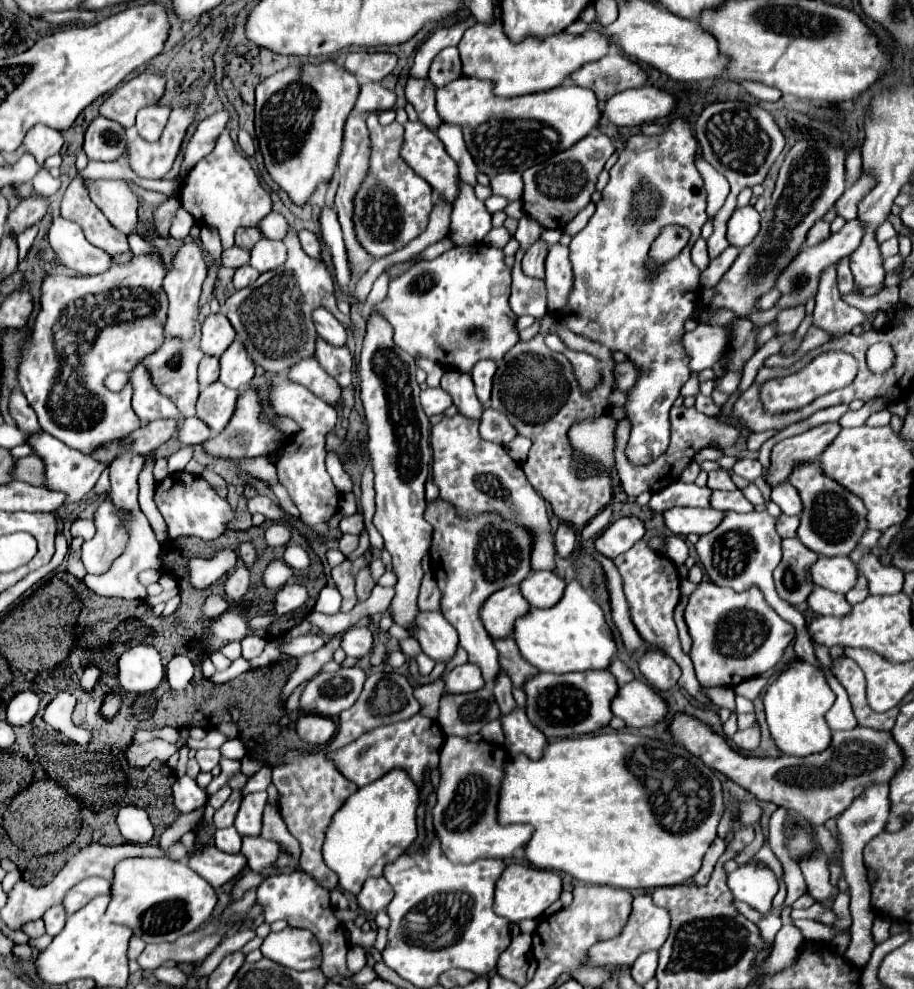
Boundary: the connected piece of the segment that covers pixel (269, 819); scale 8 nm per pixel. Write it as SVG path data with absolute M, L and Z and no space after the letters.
M270 803L264 809L262 825L262 837L284 845L286 851L288 851L288 855L292 857L292 861L298 861L300 859L300 843L288 833L288 829L286 829L286 825L284 825L278 809L274 805L270 805Z

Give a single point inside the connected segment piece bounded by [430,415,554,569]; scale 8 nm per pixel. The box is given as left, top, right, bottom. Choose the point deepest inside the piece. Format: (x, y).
(475, 475)

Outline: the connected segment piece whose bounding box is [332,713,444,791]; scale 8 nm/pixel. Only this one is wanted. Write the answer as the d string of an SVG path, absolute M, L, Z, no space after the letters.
M414 715L406 721L398 721L392 725L384 725L380 729L374 729L366 735L362 735L352 745L346 745L344 749L338 749L332 753L332 759L340 773L344 773L346 779L356 783L358 787L364 787L366 783L372 783L380 779L382 775L390 773L392 769L404 769L408 775L412 775L418 789L424 789L424 773L434 771L438 767L438 753L444 745L444 735L434 719L428 719L426 715Z

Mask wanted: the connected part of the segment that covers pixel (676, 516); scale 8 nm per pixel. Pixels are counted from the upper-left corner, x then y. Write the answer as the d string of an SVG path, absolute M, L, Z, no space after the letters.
M672 507L662 513L666 527L674 535L686 537L688 533L704 535L712 531L724 517L722 511L716 511L712 507L706 509L692 509L692 507Z

